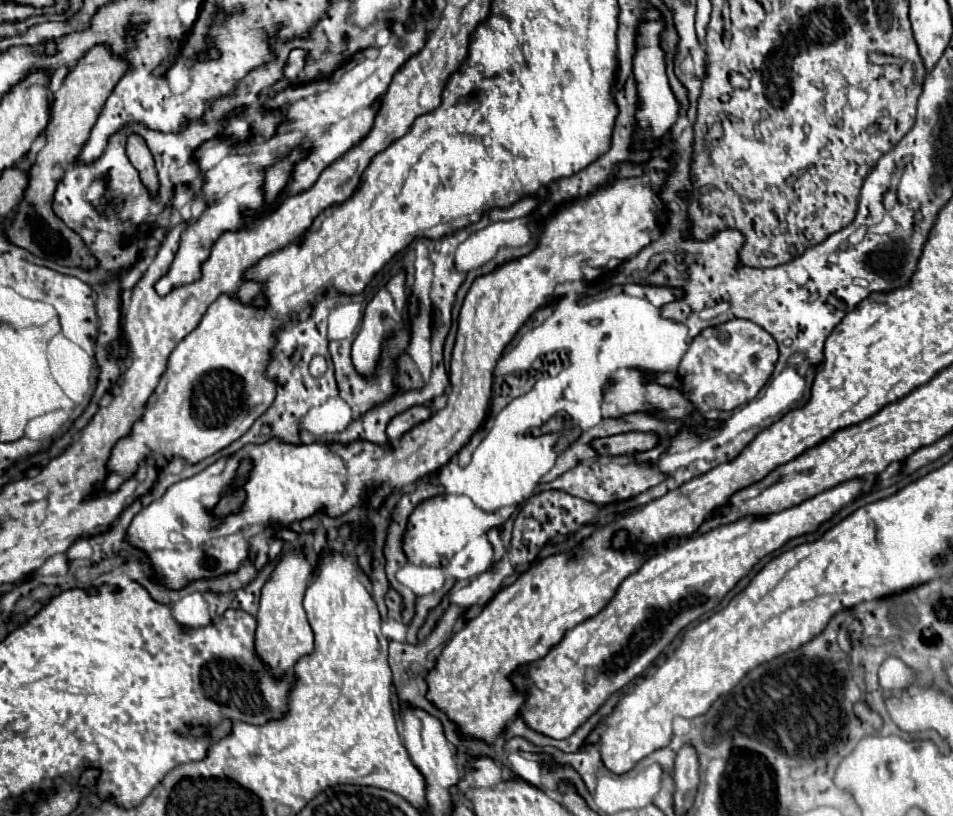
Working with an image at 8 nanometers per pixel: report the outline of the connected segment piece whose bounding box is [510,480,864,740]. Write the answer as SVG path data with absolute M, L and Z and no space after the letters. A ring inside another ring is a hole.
M850 480L850 482L838 484L778 514L746 516L738 522L718 526L706 534L688 538L682 544L648 558L634 574L630 574L618 586L614 598L596 616L566 630L564 638L544 658L532 664L522 664L516 672L512 672L510 680L516 692L524 694L520 718L526 722L528 728L532 728L538 734L544 734L554 740L568 738L580 724L584 724L606 702L610 694L626 686L634 676L638 676L646 666L650 666L652 660L678 636L680 630L696 622L706 612L714 610L722 602L722 598L736 586L736 582L744 578L762 556L782 548L788 540L796 536L814 532L822 522L830 520L832 514L842 510L856 496L860 496L862 486L864 486L864 480Z

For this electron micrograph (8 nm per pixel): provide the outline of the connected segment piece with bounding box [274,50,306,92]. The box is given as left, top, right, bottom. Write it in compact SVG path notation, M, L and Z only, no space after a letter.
M292 50L292 52L290 52L288 66L286 66L286 70L284 70L284 80L274 86L274 92L280 92L280 90L288 88L288 84L292 84L292 82L296 80L296 76L298 76L298 74L302 72L302 68L304 68L304 56L306 56L304 50Z

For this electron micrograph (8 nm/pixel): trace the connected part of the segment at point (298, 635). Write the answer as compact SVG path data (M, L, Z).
M292 552L280 560L272 578L262 588L260 610L256 614L256 656L264 660L264 664L276 678L284 678L294 668L296 660L300 660L300 656L306 656L314 648L314 634L302 608L304 592L310 580L312 570L308 560L300 552Z

